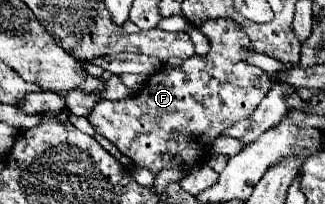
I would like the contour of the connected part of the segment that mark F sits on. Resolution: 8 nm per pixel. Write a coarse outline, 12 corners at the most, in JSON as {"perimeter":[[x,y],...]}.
{"perimeter":[[238,23],[162,69],[92,127],[154,175],[196,165],[252,115],[270,77]]}

